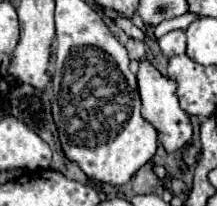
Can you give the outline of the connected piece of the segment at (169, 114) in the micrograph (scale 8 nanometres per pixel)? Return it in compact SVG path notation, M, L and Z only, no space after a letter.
M148 61L140 63L136 77L138 77L138 93L140 93L140 101L142 101L142 117L156 129L158 141L164 145L164 149L168 153L186 147L192 137L192 123L190 123L190 117L180 109L180 103L176 97L176 83L172 79L164 77Z

